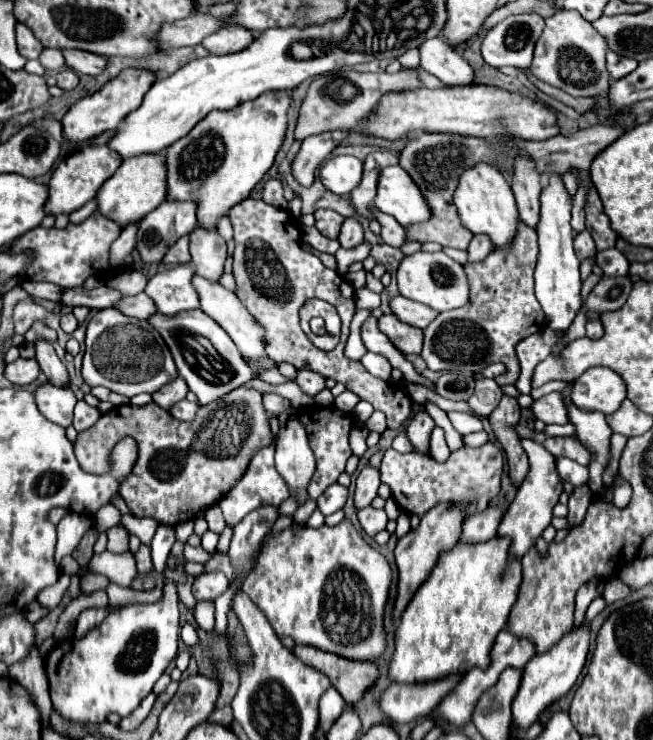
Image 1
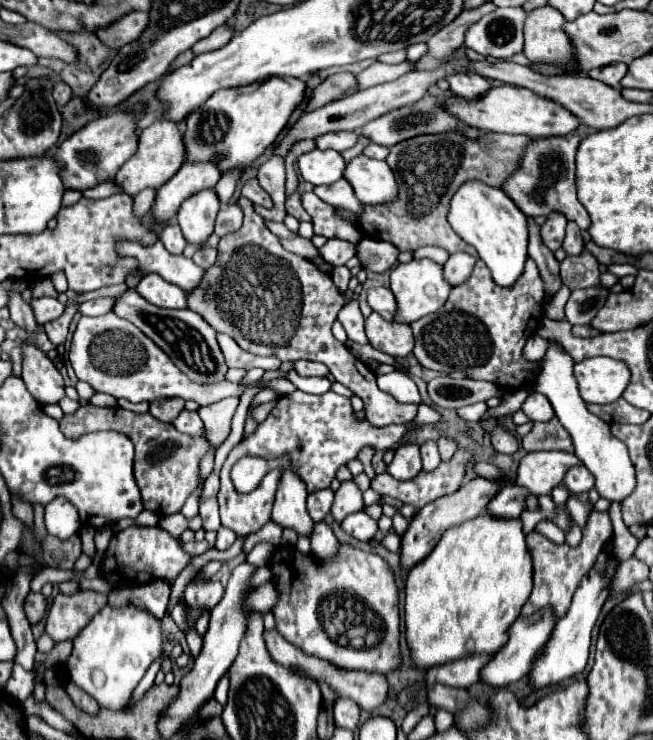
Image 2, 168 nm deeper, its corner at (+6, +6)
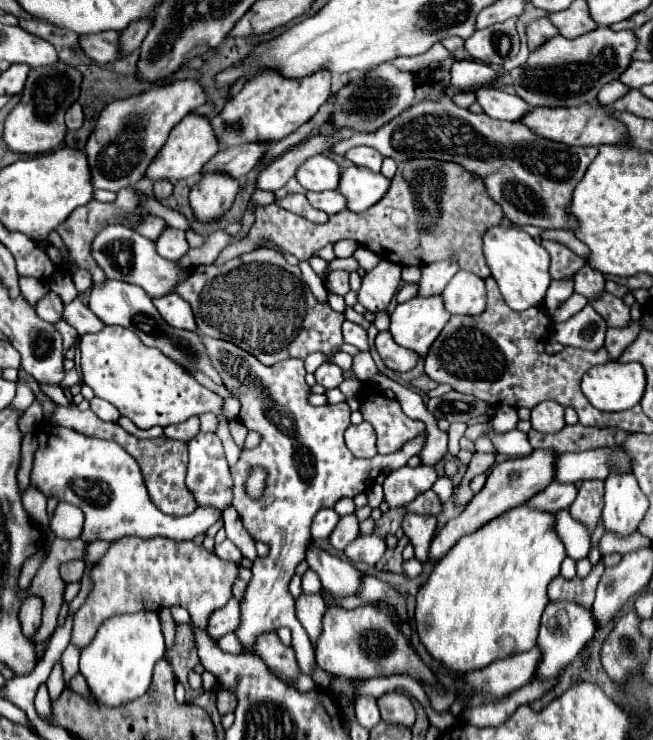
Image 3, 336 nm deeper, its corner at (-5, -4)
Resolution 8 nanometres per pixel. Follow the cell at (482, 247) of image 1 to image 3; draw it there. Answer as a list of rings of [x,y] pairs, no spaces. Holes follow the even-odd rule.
[[[459,271],[441,297],[449,315],[479,315],[485,309],[485,283],[469,271]]]

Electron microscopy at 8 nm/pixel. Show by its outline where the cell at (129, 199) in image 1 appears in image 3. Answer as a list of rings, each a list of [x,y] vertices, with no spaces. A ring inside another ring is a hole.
[[[189,113],[181,119],[179,125],[173,127],[167,143],[163,145],[163,149],[159,151],[159,155],[155,157],[155,161],[149,165],[147,169],[147,177],[153,181],[159,179],[167,179],[171,183],[177,183],[181,179],[189,179],[201,173],[203,165],[219,151],[219,141],[215,139],[215,131],[211,127],[209,117],[205,115],[197,115],[197,113]]]

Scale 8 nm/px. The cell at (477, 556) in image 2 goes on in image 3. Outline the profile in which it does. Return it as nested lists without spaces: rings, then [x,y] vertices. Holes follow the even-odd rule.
[[[527,505],[513,507],[491,523],[485,523],[479,531],[461,537],[435,565],[431,577],[417,595],[415,623],[427,651],[447,669],[467,673],[487,667],[487,663],[493,663],[495,659],[505,659],[507,655],[535,647],[541,615],[549,603],[547,585],[559,575],[565,557],[565,545],[555,531],[555,513],[535,511]]]

